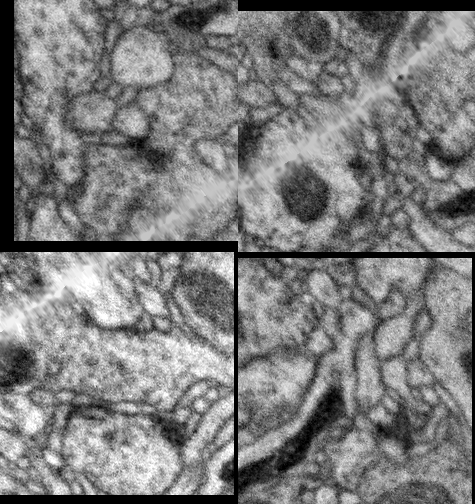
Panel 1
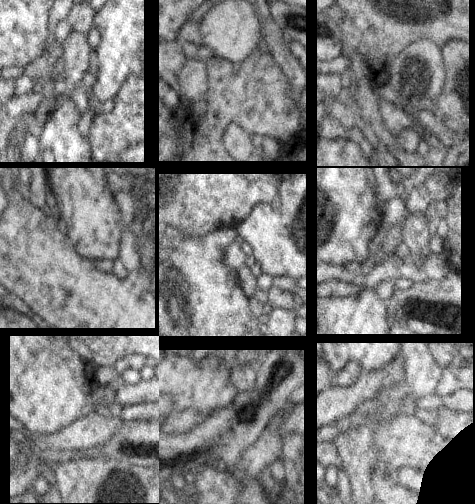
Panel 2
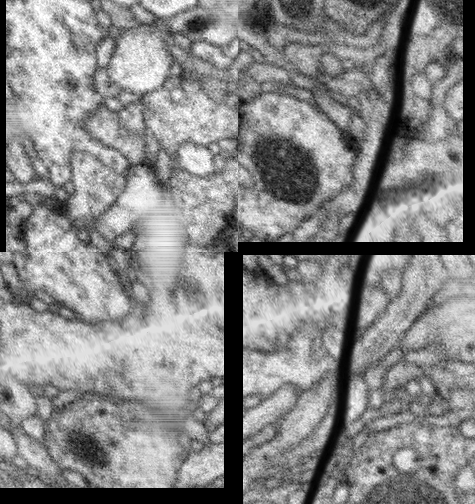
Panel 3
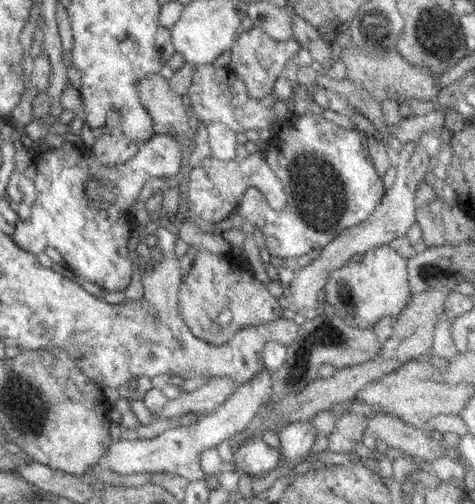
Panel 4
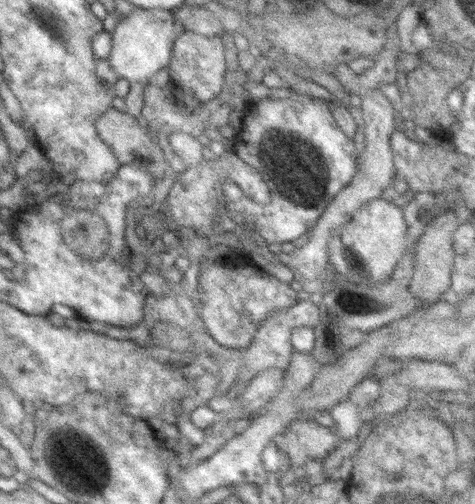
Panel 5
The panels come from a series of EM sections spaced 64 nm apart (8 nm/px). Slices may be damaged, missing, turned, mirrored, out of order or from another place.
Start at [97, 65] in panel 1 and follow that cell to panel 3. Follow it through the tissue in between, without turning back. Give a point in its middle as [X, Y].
[50, 33]

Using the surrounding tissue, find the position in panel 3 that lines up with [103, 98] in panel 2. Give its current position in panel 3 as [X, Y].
[62, 188]

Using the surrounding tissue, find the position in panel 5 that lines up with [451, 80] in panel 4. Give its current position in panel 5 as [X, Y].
[389, 23]

